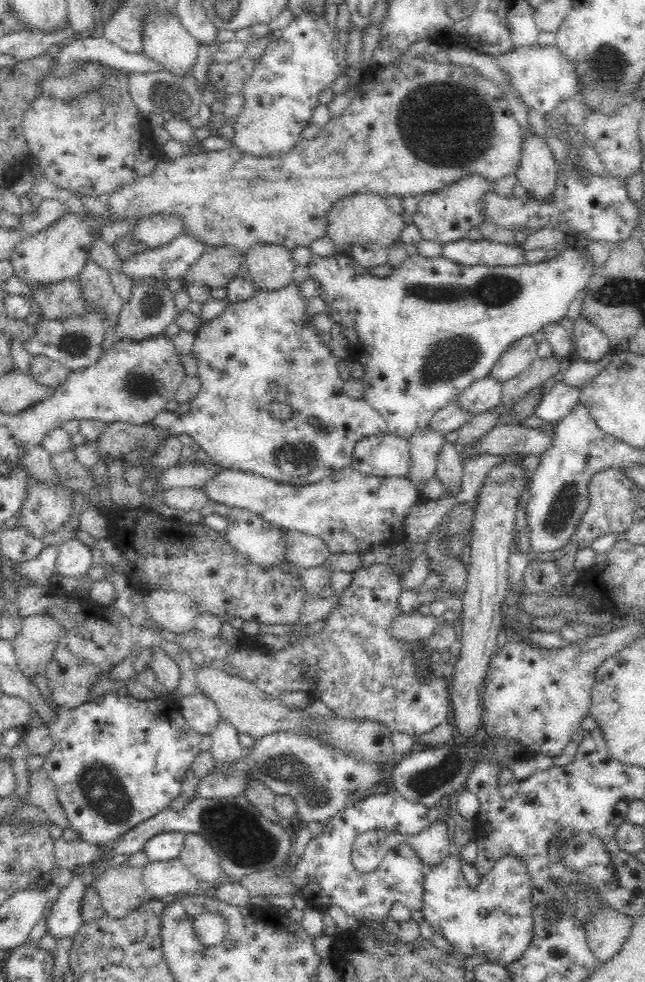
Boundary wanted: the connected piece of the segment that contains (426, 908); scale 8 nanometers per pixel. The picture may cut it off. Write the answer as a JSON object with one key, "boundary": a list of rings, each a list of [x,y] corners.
{"boundary":[[[456,853],[446,856],[440,864],[428,868],[424,877],[423,919],[430,923],[434,932],[446,940],[455,953],[474,956],[486,954],[491,963],[504,966],[522,956],[533,938],[532,881],[528,869],[515,856],[504,856],[496,862],[493,870],[481,879],[479,887],[472,891],[461,872],[461,858]]]}

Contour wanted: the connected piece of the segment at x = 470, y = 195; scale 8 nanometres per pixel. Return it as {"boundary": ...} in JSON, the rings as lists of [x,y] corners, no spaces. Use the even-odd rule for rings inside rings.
{"boundary":[[[477,175],[461,179],[458,183],[437,191],[436,193],[426,193],[418,196],[418,210],[412,214],[414,224],[420,229],[423,240],[440,242],[442,245],[467,237],[466,232],[472,226],[478,226],[482,221],[483,214],[479,211],[481,207],[481,196],[484,193],[494,192],[494,184],[486,181]]]}

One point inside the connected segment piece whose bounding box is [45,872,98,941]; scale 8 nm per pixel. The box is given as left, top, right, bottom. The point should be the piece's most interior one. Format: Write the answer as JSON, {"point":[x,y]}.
{"point":[63,920]}

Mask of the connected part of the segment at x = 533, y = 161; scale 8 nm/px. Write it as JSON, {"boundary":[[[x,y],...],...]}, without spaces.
{"boundary":[[[531,131],[531,136],[523,143],[522,155],[519,164],[519,170],[516,172],[516,179],[525,191],[525,196],[539,199],[540,202],[550,203],[550,196],[557,188],[559,172],[556,161],[554,161],[551,149],[540,137]]]}

